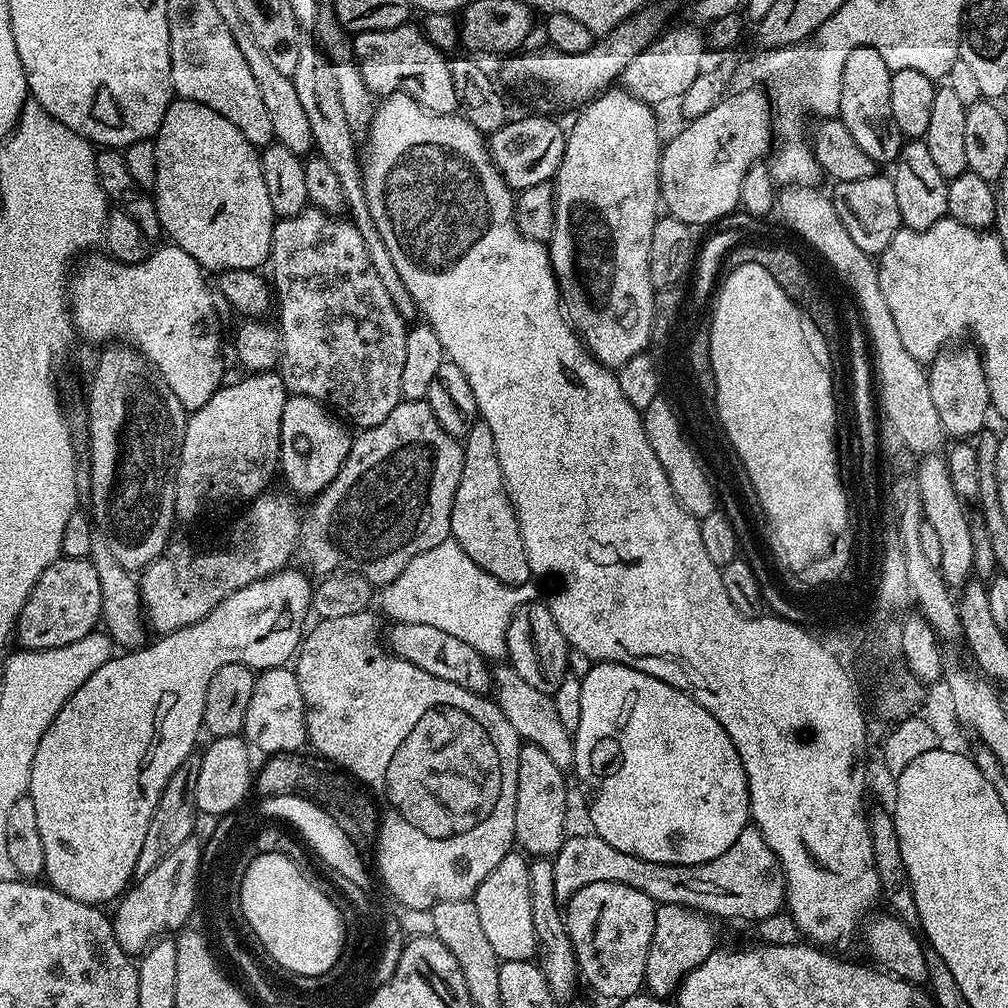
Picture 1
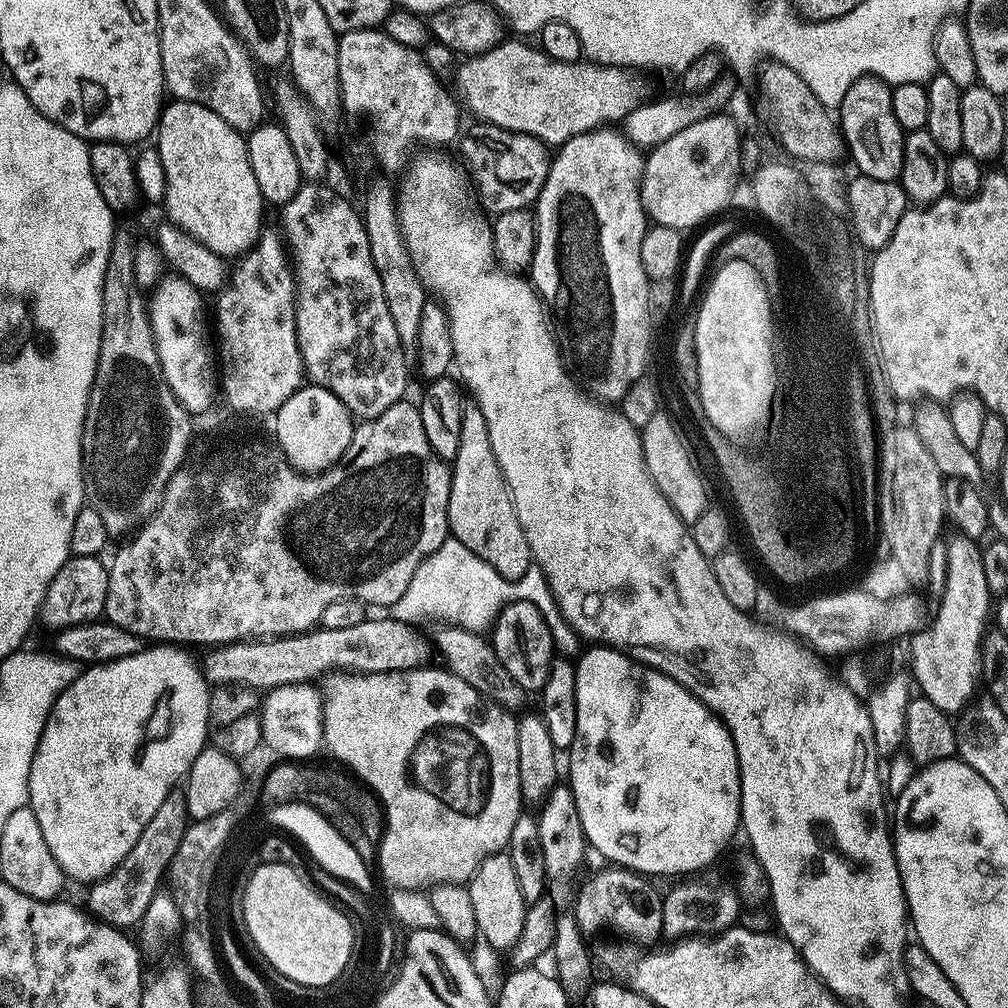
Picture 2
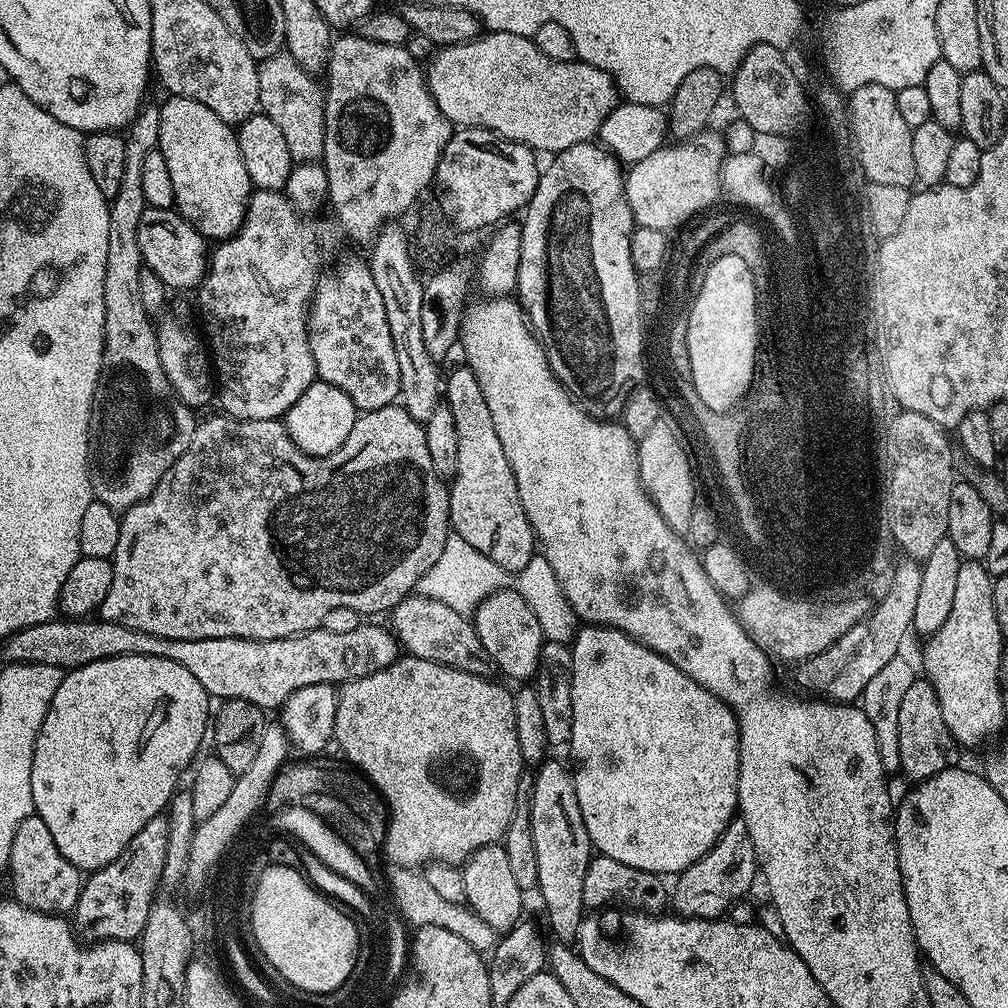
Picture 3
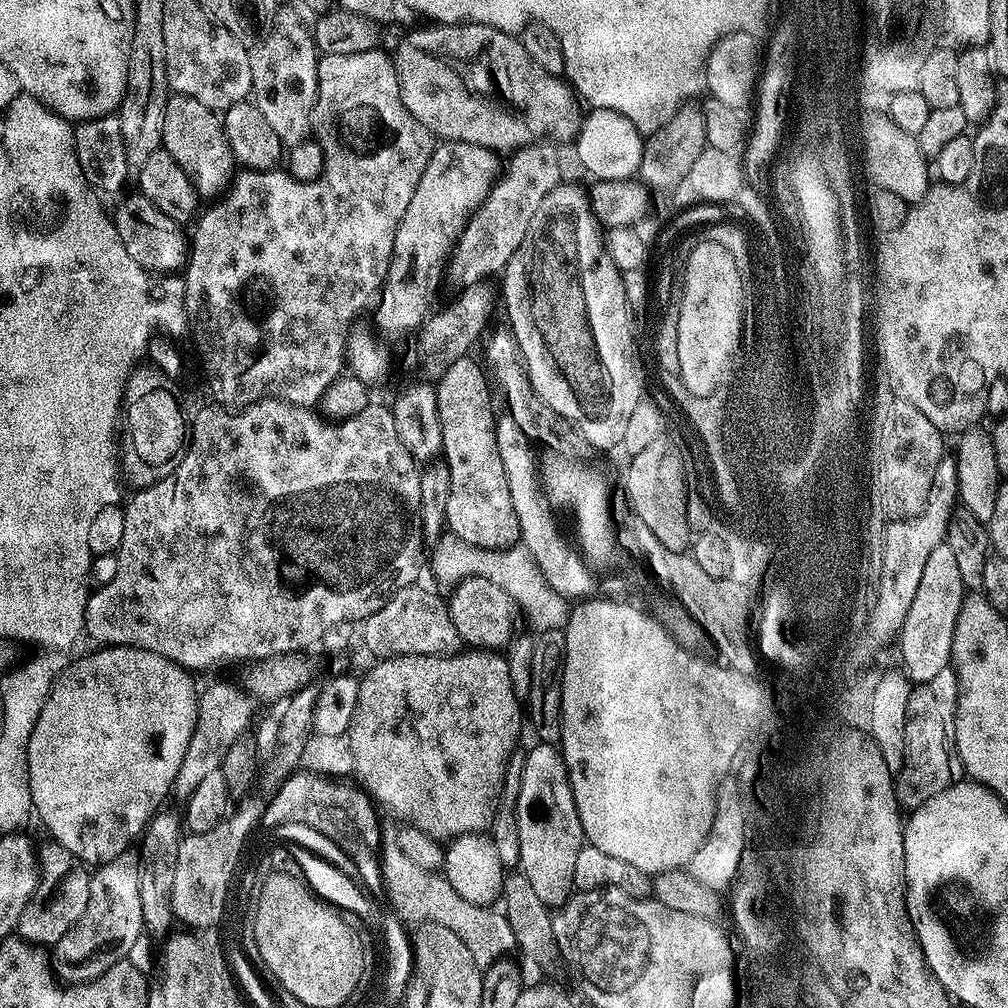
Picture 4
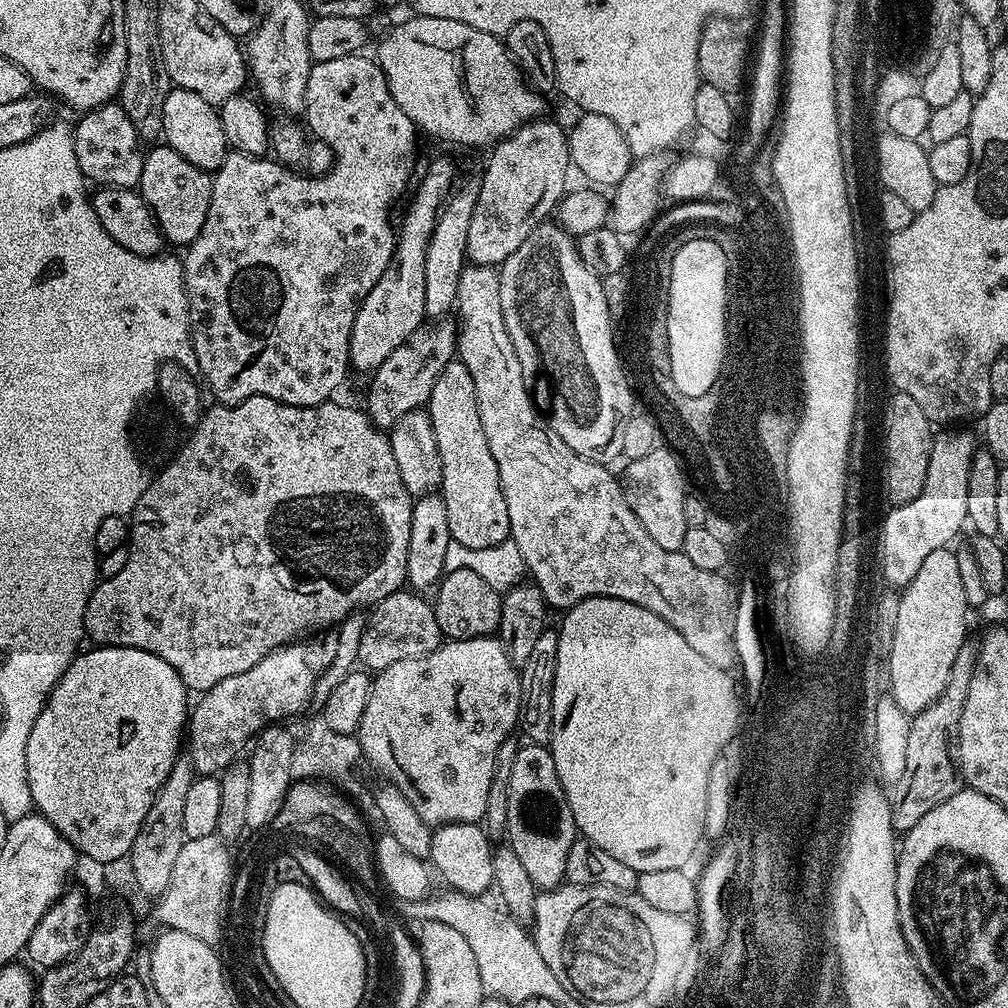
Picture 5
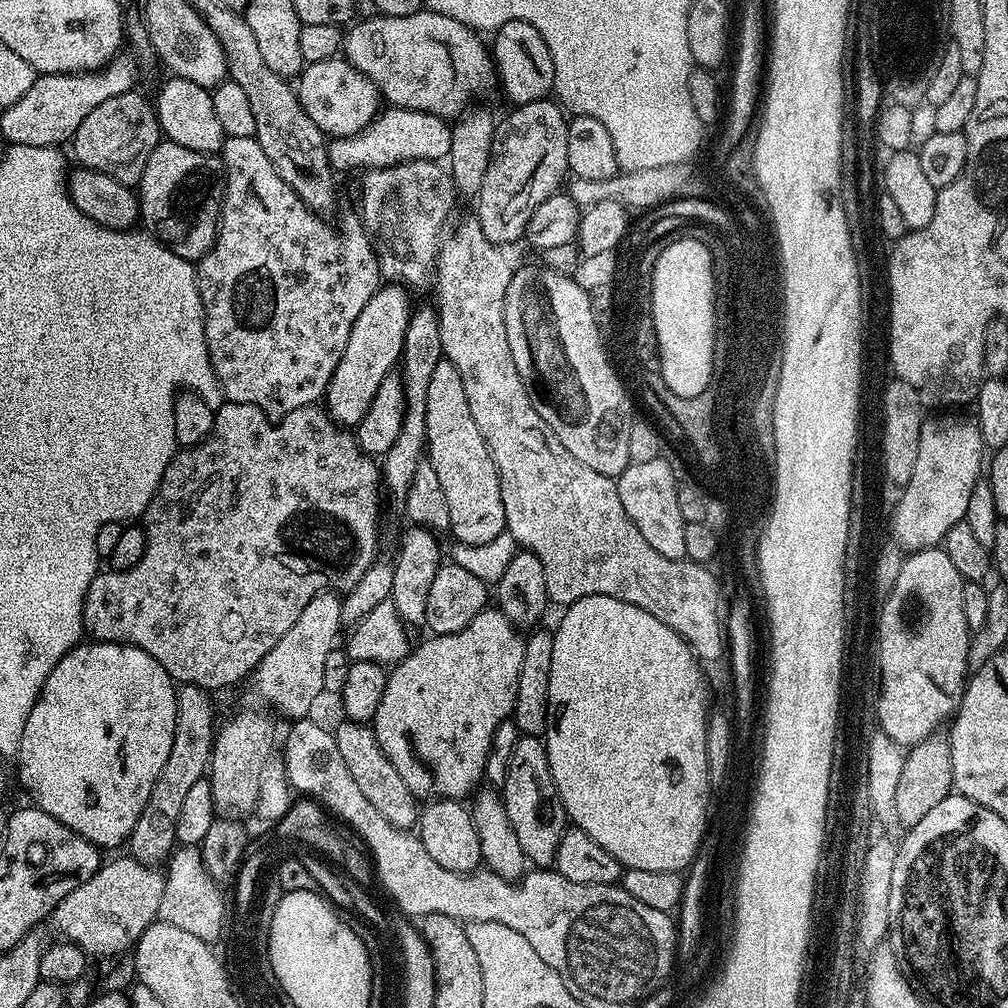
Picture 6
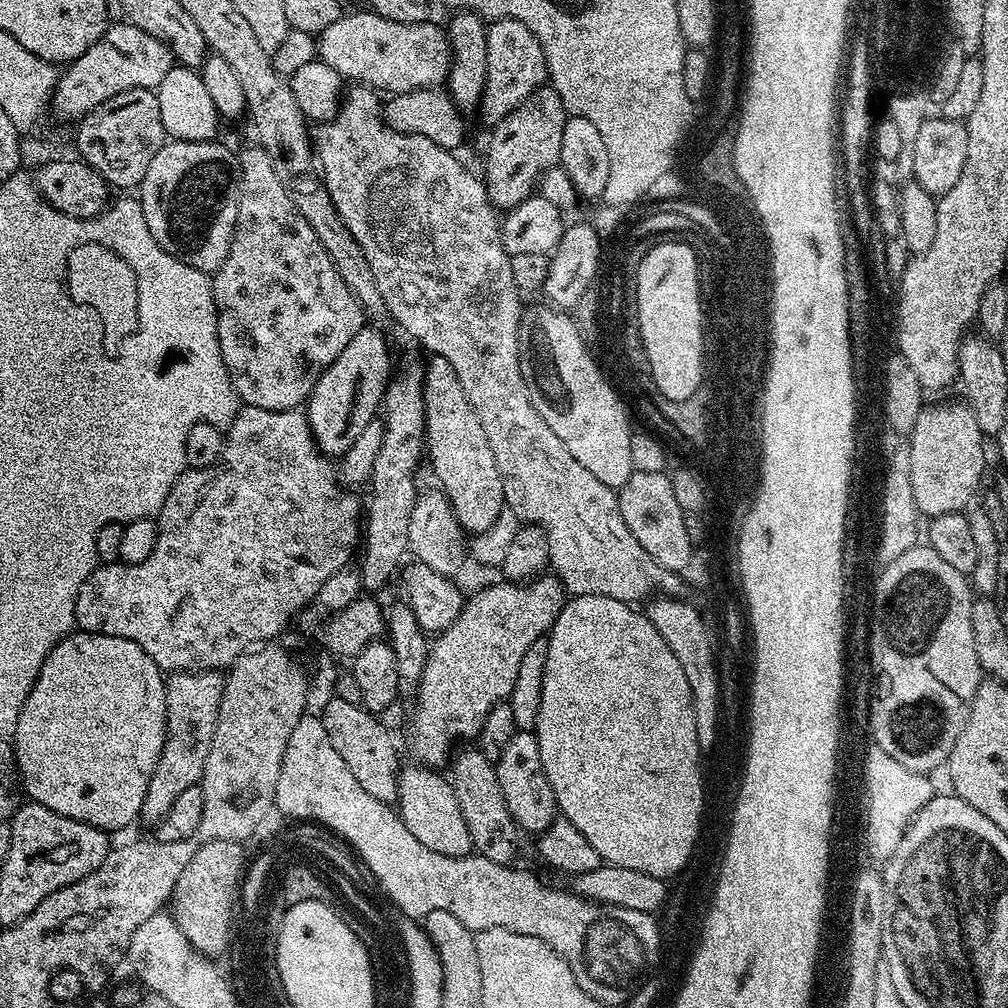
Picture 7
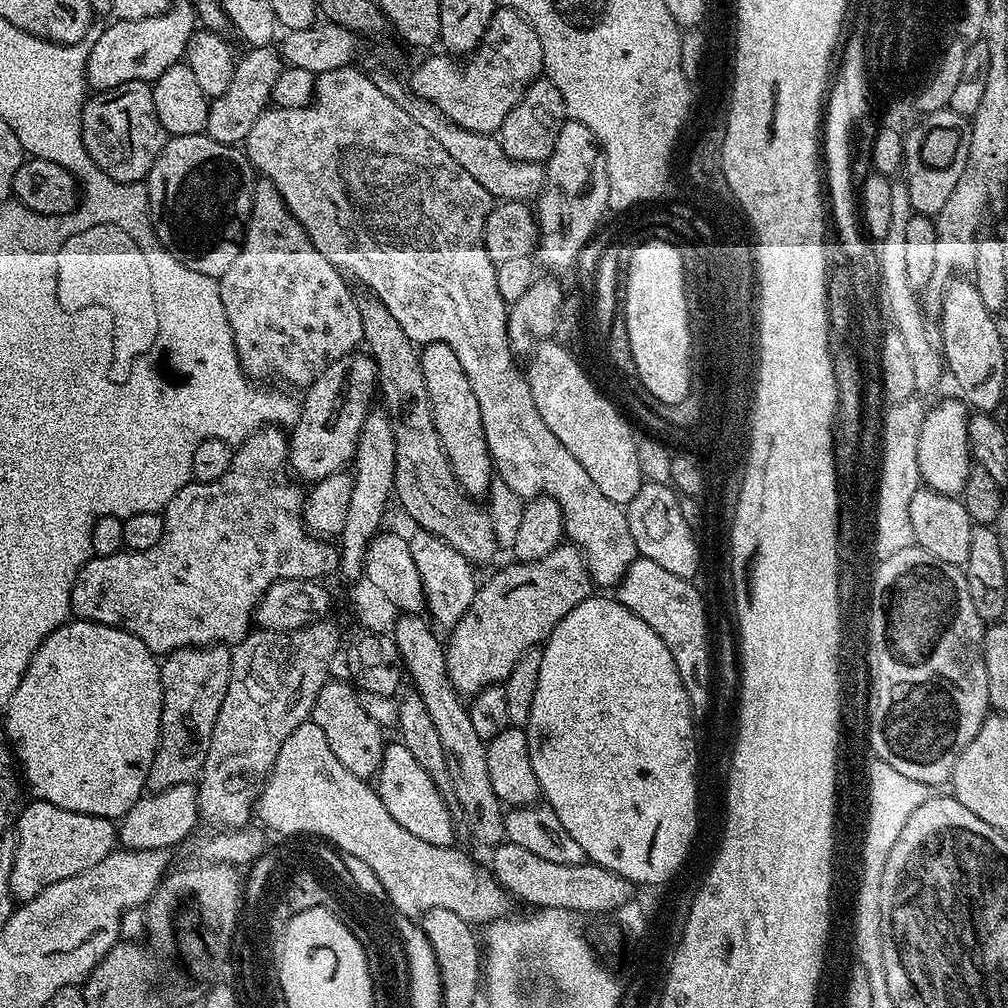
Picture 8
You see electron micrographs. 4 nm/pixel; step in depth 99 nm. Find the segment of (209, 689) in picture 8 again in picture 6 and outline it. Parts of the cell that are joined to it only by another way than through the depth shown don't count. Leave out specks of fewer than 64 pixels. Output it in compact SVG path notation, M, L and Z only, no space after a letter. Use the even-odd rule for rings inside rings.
M193 684L183 685L179 689L174 746L170 746L170 758L166 758L166 766L162 766L162 774L158 774L158 782L154 782L154 790L150 798L146 798L146 806L142 806L142 814L138 814L138 822L134 822L134 830L126 841L127 851L138 862L163 865L177 847L176 823L182 802L186 802L190 786L205 779L206 769L212 759L214 727L212 728L212 700L208 696L211 696L209 689Z

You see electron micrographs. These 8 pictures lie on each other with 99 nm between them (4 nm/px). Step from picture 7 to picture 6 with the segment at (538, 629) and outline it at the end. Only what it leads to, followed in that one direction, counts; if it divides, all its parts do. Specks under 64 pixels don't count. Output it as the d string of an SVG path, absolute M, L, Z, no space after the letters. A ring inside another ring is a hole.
M489 606L476 615L474 622L470 622L470 626L466 626L454 634L442 634L441 636L432 634L427 638L429 640L422 641L417 648L415 645L409 651L407 658L401 660L388 672L386 691L382 694L382 702L378 702L378 710L374 714L370 727L376 733L378 746L382 746L382 750L390 758L390 762L394 762L394 770L398 770L398 774L402 774L402 782L406 782L406 786L410 786L410 790L416 797L463 801L477 791L478 785L476 783L485 779L484 767L486 766L486 758L490 754L494 730L498 730L501 722L509 719L515 713L516 695L518 694L518 670L522 670L525 637L521 635L516 625L511 624L501 614L499 608Z

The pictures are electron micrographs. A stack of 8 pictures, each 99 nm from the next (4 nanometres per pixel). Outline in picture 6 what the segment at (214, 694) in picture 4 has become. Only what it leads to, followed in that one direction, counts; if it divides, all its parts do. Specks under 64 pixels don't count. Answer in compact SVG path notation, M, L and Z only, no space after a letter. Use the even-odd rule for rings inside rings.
M329 590L320 592L303 607L295 624L262 658L252 675L257 694L289 720L307 719L311 703L324 688L324 665L341 632L341 597Z

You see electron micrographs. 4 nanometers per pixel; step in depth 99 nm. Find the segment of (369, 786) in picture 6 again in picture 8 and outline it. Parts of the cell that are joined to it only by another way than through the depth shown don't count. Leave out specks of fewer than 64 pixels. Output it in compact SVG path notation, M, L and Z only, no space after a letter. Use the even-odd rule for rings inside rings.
M329 679L327 684L323 684L318 690L318 698L314 698L310 720L320 727L322 734L326 734L326 743L330 745L330 750L338 754L338 762L342 762L342 766L346 766L350 774L367 781L376 777L382 766L386 732L362 710L357 689L351 683Z

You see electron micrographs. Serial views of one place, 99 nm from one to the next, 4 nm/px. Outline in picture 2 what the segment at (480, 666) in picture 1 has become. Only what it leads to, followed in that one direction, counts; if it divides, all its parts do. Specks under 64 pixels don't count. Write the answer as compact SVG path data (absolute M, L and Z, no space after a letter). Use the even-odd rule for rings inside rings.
M364 619L356 626L349 626L346 629L328 629L323 626L315 630L289 634L279 638L252 638L247 642L233 642L223 646L215 647L208 662L204 662L202 671L204 679L209 685L219 686L221 684L245 684L247 688L267 690L277 688L282 684L307 684L315 681L315 676L331 670L347 670L351 672L401 672L411 668L419 668L427 665L428 660L434 652L434 644L419 632L415 623L406 620L373 620Z

